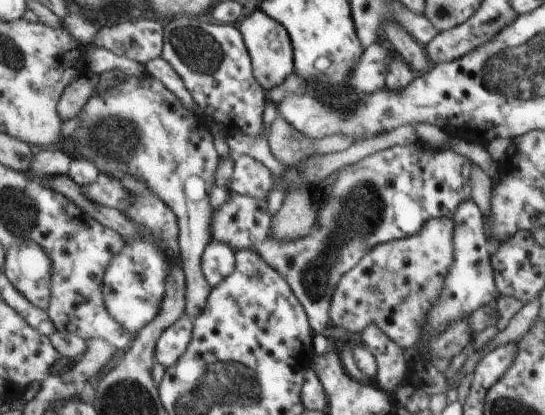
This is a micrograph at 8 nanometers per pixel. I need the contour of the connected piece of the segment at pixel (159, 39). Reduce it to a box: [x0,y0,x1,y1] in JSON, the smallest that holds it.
[87,19,164,65]

